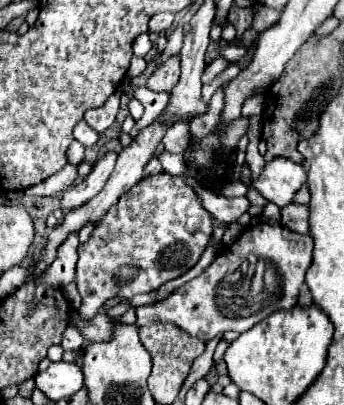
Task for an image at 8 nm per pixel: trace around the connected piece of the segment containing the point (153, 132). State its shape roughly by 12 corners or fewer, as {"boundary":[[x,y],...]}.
{"boundary":[[156,120],[122,148],[106,186],[50,232],[34,276],[50,266],[56,248],[86,222],[98,222],[144,178],[166,126]]}

